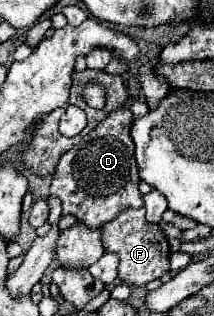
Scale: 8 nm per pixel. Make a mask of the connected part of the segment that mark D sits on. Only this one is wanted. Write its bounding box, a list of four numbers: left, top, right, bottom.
[51,110,143,228]

